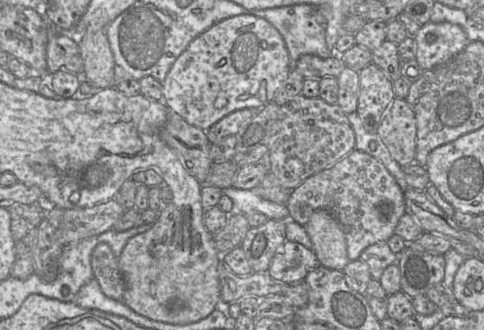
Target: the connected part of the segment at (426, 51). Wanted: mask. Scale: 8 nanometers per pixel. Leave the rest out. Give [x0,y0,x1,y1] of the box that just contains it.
[413,21,468,70]

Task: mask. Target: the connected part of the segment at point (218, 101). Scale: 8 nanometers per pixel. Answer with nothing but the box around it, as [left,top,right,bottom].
[163,15,292,129]

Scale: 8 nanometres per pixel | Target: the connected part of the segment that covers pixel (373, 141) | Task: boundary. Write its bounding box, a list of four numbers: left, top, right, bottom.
[347,112,405,190]

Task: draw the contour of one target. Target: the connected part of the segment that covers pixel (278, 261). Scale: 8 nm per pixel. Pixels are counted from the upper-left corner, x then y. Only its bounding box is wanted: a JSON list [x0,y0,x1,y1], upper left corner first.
[267,240,319,285]

